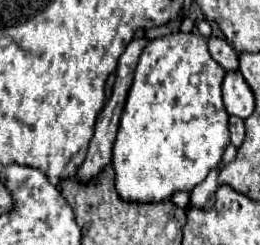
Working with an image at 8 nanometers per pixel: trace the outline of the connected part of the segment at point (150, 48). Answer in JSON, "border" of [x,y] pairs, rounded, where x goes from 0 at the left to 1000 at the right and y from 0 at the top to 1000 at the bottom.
{"border":[[[658,131],[550,196],[458,498],[450,571],[435,588],[442,767],[465,808],[504,824],[650,816],[688,776],[742,776],[765,743],[781,743],[781,727],[796,727],[804,694],[850,661],[858,612],[881,588],[881,465],[865,457],[850,408],[865,302],[873,294],[850,261],[812,237],[796,163],[765,131]]]}

